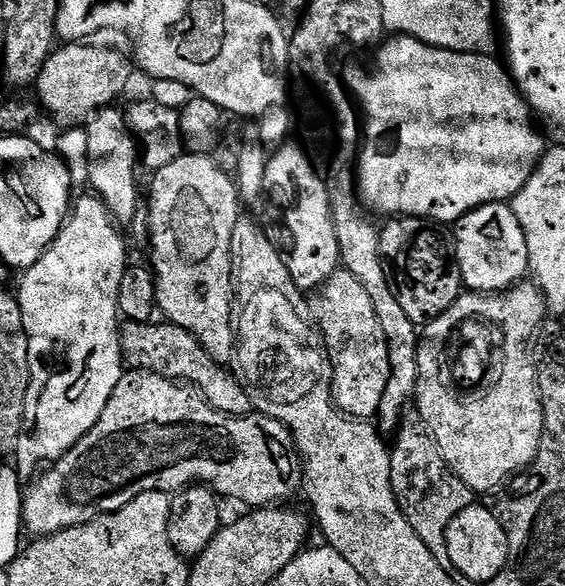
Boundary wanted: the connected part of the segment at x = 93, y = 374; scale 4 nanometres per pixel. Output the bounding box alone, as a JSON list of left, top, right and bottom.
[16,197,128,480]

